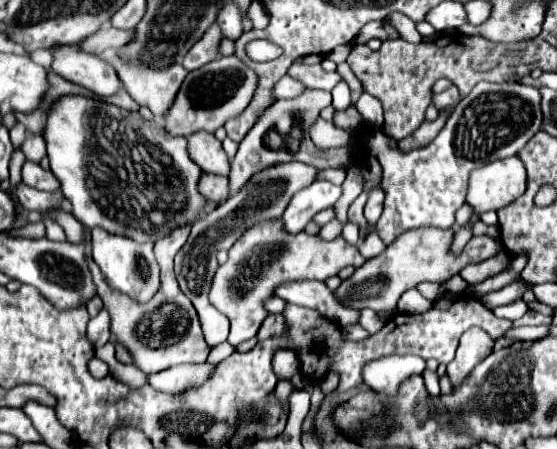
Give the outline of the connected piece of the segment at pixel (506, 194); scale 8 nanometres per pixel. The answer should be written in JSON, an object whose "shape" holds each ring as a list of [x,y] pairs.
{"shape":[[[519,157],[497,159],[493,163],[487,163],[481,169],[475,169],[469,177],[469,193],[467,193],[467,203],[473,205],[475,209],[475,217],[471,219],[471,223],[477,221],[483,211],[491,211],[491,209],[497,211],[499,207],[505,207],[507,203],[521,197],[525,191],[525,185],[527,185],[527,171]]]}

